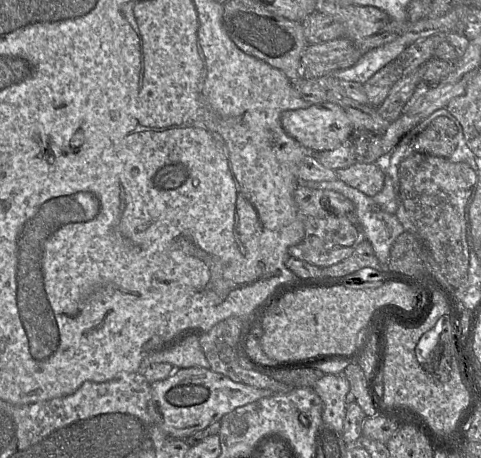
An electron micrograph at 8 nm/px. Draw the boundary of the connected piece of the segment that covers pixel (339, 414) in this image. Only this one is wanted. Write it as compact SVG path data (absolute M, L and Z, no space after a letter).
M324 374L313 390L323 402L323 423L342 432L346 414L345 399L349 392L349 382L344 374Z

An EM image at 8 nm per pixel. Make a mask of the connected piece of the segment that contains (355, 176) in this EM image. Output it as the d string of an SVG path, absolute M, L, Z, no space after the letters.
M357 163L335 172L337 179L370 197L382 190L386 179L383 167L377 163Z

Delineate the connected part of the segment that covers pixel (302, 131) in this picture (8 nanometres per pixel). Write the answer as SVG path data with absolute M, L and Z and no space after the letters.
M323 102L281 114L284 131L308 151L334 150L344 143L355 127L338 105Z

